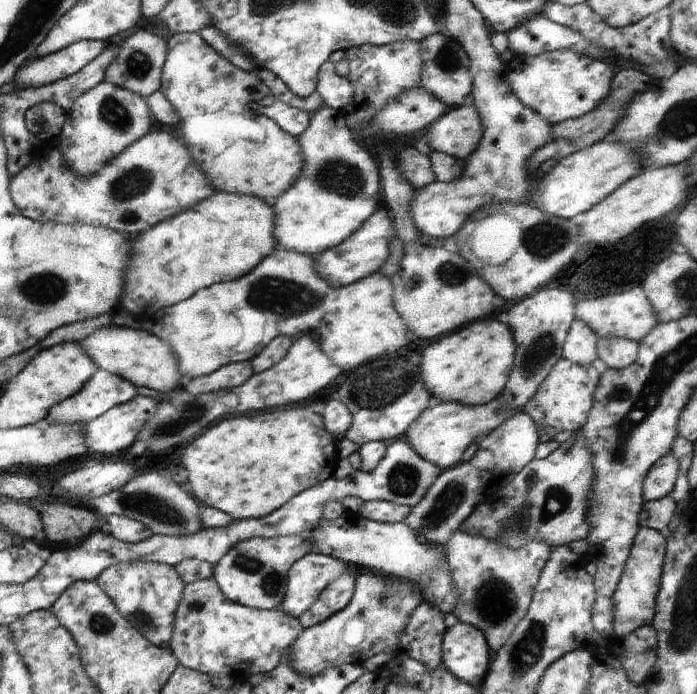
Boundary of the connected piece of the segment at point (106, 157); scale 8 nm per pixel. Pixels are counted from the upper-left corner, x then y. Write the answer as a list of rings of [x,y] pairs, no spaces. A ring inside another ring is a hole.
[[[103,80],[96,88],[83,92],[82,96],[78,96],[74,104],[65,110],[65,121],[59,134],[59,151],[65,155],[70,168],[75,170],[78,176],[90,178],[92,174],[98,174],[104,166],[114,162],[114,158],[118,158],[128,146],[132,146],[134,142],[148,134],[150,124],[152,124],[150,122],[151,110],[148,110],[148,107],[149,104],[146,104],[146,100],[141,95]]]

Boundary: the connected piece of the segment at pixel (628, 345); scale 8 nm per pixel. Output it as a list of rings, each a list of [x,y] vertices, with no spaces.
[[[600,338],[597,340],[597,358],[608,369],[623,370],[637,360],[639,344],[631,339]]]

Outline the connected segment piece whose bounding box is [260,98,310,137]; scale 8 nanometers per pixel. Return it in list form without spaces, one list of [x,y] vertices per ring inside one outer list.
[[[276,98],[271,105],[262,107],[260,114],[266,114],[268,118],[273,118],[283,131],[294,137],[300,137],[309,128],[309,113],[298,110]]]

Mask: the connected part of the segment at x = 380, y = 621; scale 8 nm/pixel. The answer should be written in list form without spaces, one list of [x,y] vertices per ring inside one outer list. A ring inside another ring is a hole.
[[[374,572],[357,573],[356,593],[339,613],[320,625],[304,629],[293,643],[291,665],[304,676],[316,676],[329,667],[358,663],[362,665],[373,655],[395,654],[400,637],[408,628],[410,616],[424,601],[423,596],[408,583]]]

